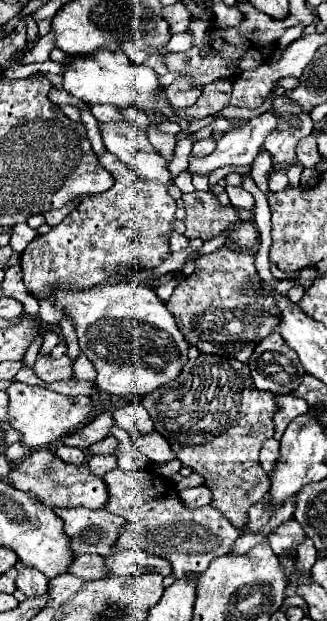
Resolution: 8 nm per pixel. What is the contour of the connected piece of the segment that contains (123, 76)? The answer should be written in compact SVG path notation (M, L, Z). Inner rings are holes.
M98 50L88 56L72 56L66 62L62 74L62 86L72 96L88 102L88 104L114 104L118 108L124 106L140 106L146 112L156 112L168 106L164 90L158 88L158 76L148 66L136 66L128 60L122 50Z

